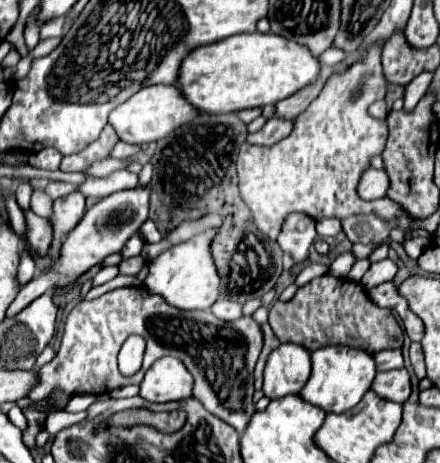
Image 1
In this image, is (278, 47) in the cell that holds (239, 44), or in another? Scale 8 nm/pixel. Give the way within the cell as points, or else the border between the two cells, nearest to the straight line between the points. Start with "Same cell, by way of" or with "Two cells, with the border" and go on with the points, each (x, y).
Same cell, by way of (260, 47)

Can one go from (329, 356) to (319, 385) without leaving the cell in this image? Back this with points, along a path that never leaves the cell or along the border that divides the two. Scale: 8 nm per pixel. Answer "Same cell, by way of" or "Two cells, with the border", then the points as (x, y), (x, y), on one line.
Same cell, by way of (320, 356)

